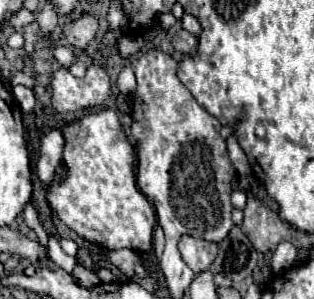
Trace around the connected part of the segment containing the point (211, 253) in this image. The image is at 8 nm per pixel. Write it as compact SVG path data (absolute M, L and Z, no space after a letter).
M185 234L179 240L179 252L181 252L183 260L187 262L187 266L195 274L199 274L199 272L205 272L213 264L213 260L217 256L217 244Z

